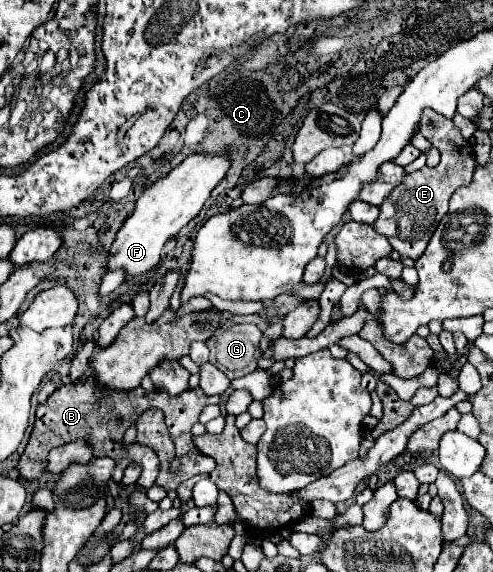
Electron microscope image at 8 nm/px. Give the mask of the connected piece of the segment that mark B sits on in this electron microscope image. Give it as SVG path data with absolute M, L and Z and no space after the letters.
M86 377L84 383L78 383L78 387L76 385L72 385L72 387L64 385L64 387L56 389L44 405L38 405L36 423L34 423L34 429L30 435L30 443L26 445L26 449L18 461L18 473L26 481L36 481L46 471L48 453L54 447L66 445L66 443L76 441L76 439L88 439L92 443L96 457L112 457L118 463L118 469L114 469L114 481L116 483L120 483L126 465L140 463L146 469L146 489L148 489L154 485L154 479L158 475L158 457L150 447L144 447L138 443L130 445L128 449L122 449L124 431L150 407L162 409L166 423L180 423L184 427L192 427L198 421L202 409L210 403L220 403L220 397L218 395L210 397L202 389L190 389L190 391L184 391L182 395L170 397L162 391L146 393L142 387L136 387L130 393L124 393L124 397L118 393L116 401L110 405L110 403L106 403L106 399L102 399L98 393L94 393L90 377Z

